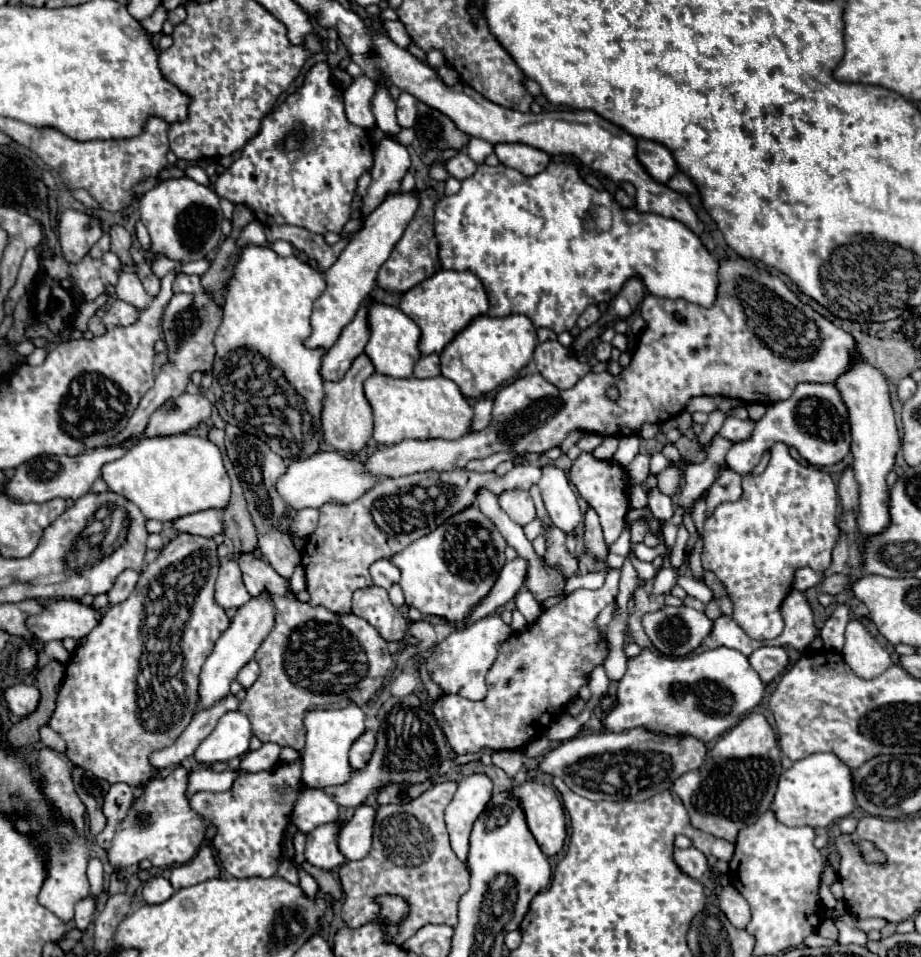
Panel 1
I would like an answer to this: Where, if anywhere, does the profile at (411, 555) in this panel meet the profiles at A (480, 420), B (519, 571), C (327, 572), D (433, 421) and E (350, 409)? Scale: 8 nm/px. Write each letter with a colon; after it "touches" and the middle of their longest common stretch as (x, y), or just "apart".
A: apart
B: touches (487, 594)
C: touches (431, 531)
D: apart
E: apart

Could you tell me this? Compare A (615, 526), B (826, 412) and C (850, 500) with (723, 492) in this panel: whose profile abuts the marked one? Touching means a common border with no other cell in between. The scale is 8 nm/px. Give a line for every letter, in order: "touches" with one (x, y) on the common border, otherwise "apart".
A: apart
B: touches (732, 469)
C: apart

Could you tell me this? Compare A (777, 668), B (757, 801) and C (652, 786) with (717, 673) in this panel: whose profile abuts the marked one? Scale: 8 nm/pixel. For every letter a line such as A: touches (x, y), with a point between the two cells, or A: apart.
A: touches (755, 671)
B: touches (733, 726)
C: touches (659, 732)

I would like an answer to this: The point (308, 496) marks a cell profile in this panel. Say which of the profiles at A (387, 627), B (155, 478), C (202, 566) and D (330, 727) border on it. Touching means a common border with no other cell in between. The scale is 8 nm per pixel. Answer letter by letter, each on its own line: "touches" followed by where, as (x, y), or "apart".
A: apart
B: apart
C: apart
D: apart

